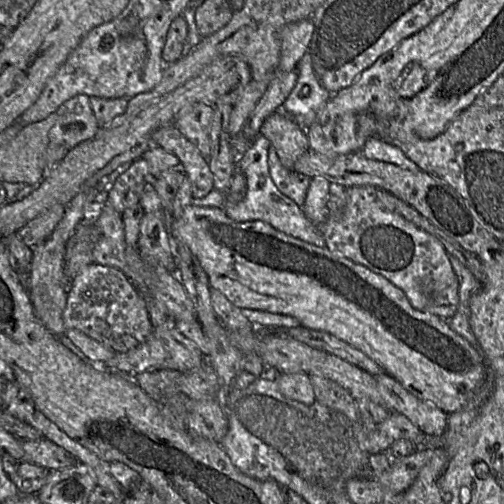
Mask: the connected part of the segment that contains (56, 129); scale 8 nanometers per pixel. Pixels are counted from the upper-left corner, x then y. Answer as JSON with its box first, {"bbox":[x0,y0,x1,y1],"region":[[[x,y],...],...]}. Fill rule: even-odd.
{"bbox":[49,94,100,150],"region":[[[78,94],[64,102],[55,113],[57,119],[49,130],[49,143],[70,150],[99,133],[100,128],[90,105],[90,97],[85,94]]]}

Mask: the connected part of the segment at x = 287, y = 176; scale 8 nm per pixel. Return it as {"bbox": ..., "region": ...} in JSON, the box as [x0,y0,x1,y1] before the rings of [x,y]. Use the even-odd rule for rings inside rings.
{"bbox":[268,146,311,207],"region":[[[271,146],[268,153],[269,173],[278,190],[303,207],[311,177],[285,168]]]}

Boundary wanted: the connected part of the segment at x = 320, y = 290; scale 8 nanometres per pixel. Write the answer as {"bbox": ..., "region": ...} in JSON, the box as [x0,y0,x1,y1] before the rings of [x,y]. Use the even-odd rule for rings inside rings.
{"bbox":[169,205,487,414],"region":[[[200,205],[186,206],[182,214],[175,220],[172,214],[169,216],[170,237],[177,242],[186,245],[192,255],[197,259],[200,266],[207,273],[211,289],[222,292],[227,299],[240,309],[262,310],[274,314],[290,315],[296,318],[301,325],[306,328],[324,331],[345,341],[357,348],[373,361],[380,364],[386,373],[392,375],[403,387],[415,395],[434,406],[440,408],[445,413],[450,414],[463,409],[473,398],[475,393],[482,387],[486,379],[487,365],[483,356],[475,347],[456,333],[443,318],[415,309],[407,298],[406,294],[399,287],[385,277],[371,271],[369,268],[356,263],[340,253],[332,252],[326,247],[318,247],[298,238],[287,235],[270,224],[263,221],[237,222],[231,219],[222,208],[206,207]]]}

